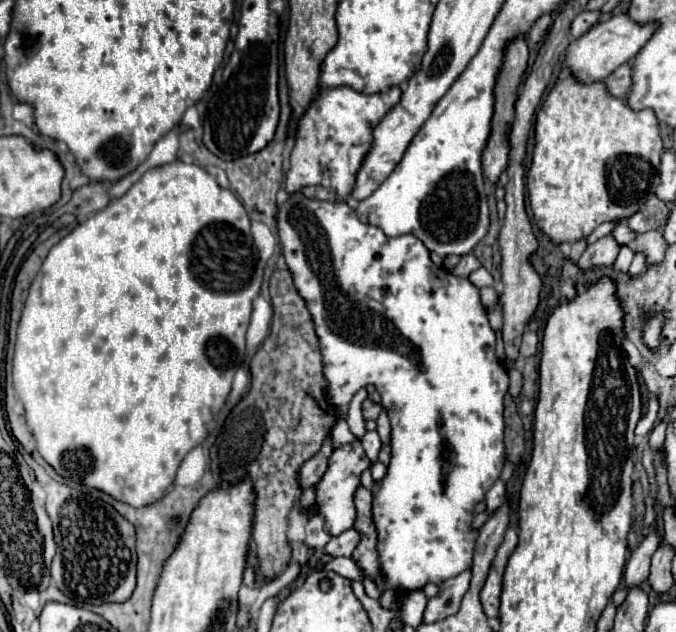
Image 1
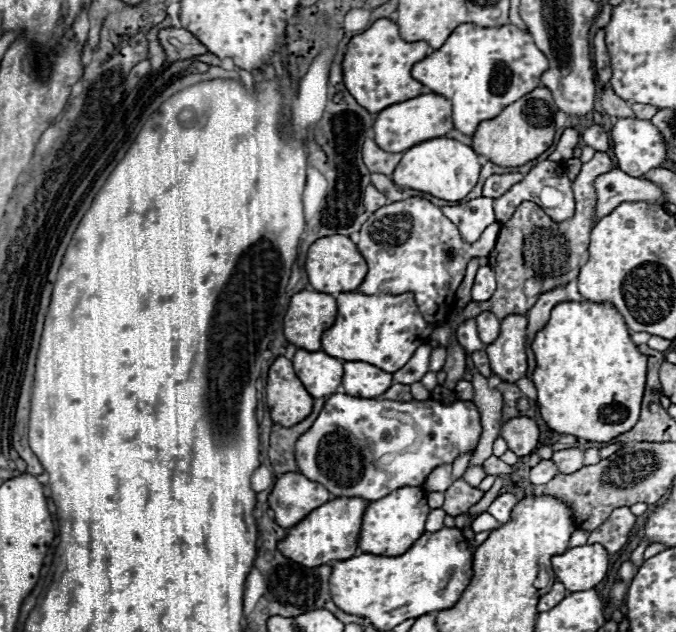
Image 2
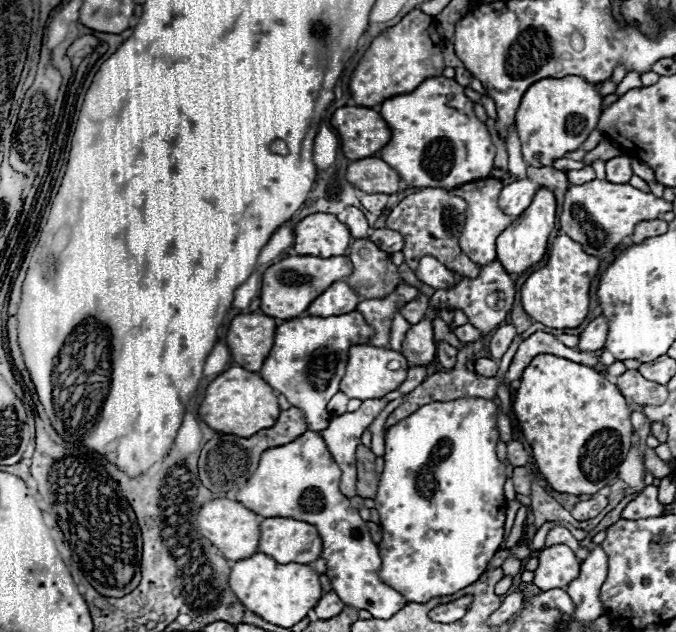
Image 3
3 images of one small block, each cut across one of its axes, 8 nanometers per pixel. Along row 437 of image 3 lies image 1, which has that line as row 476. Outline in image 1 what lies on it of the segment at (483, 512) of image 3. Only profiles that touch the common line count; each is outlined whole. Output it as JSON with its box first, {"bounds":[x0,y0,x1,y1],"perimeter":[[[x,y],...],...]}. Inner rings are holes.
{"bounds":[278,194,508,592],"perimeter":[[[292,194],[280,208],[278,208],[278,236],[282,244],[282,254],[288,262],[290,272],[294,274],[294,284],[300,292],[300,296],[306,300],[306,306],[310,308],[310,314],[314,316],[322,356],[324,356],[324,372],[328,380],[328,392],[330,400],[334,400],[334,406],[338,408],[340,416],[346,416],[348,404],[352,396],[362,386],[376,386],[376,390],[382,396],[382,406],[388,412],[390,426],[392,426],[392,460],[388,464],[388,472],[382,482],[378,482],[372,490],[372,512],[374,512],[374,524],[378,530],[378,552],[380,552],[380,568],[386,574],[384,582],[378,582],[378,588],[394,588],[402,592],[410,590],[422,590],[428,582],[442,584],[442,580],[448,580],[450,576],[456,576],[458,572],[470,568],[472,564],[472,550],[474,542],[478,538],[476,530],[470,530],[472,522],[472,510],[478,502],[484,500],[488,488],[498,480],[502,466],[504,466],[504,420],[502,420],[502,400],[508,392],[508,372],[506,368],[496,360],[494,346],[496,346],[496,334],[492,332],[488,324],[488,314],[480,302],[480,290],[462,276],[456,276],[440,266],[436,266],[430,260],[428,248],[412,234],[390,238],[380,228],[372,224],[364,224],[358,220],[356,212],[346,202],[320,202],[310,200],[302,194]]]}

